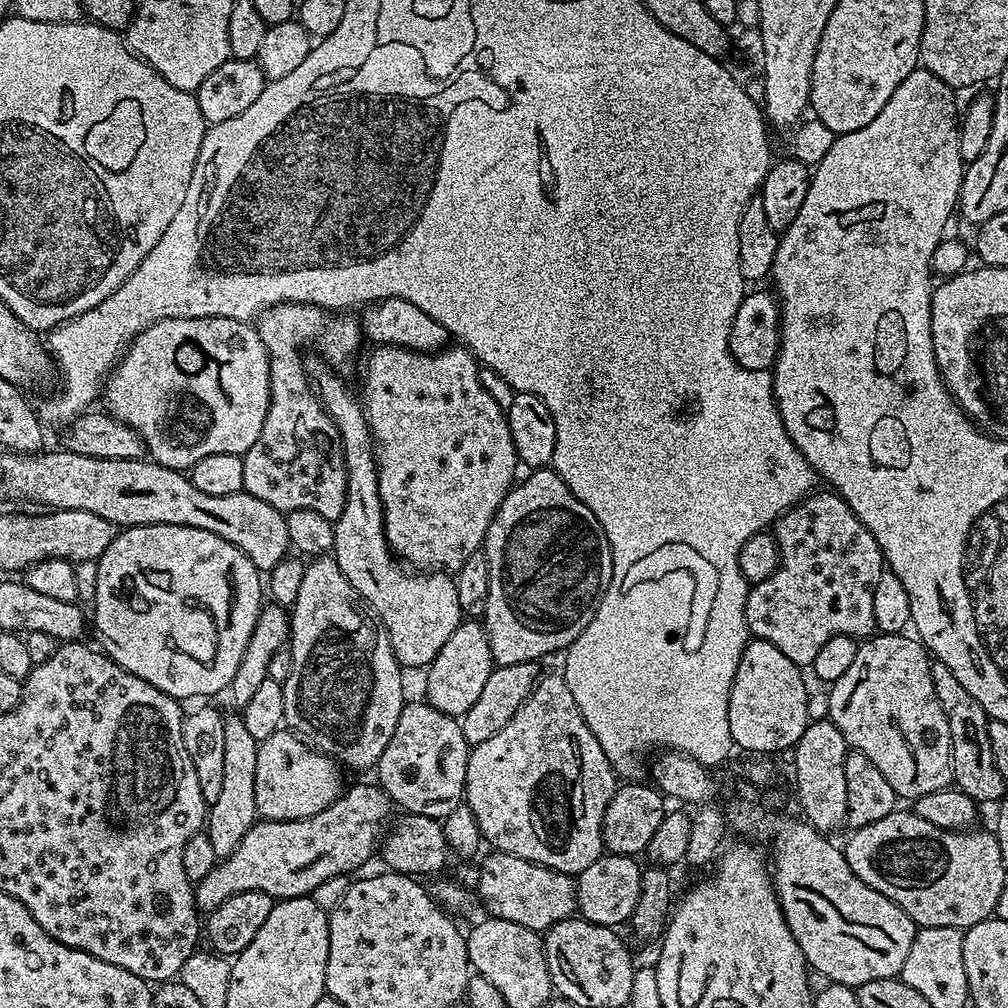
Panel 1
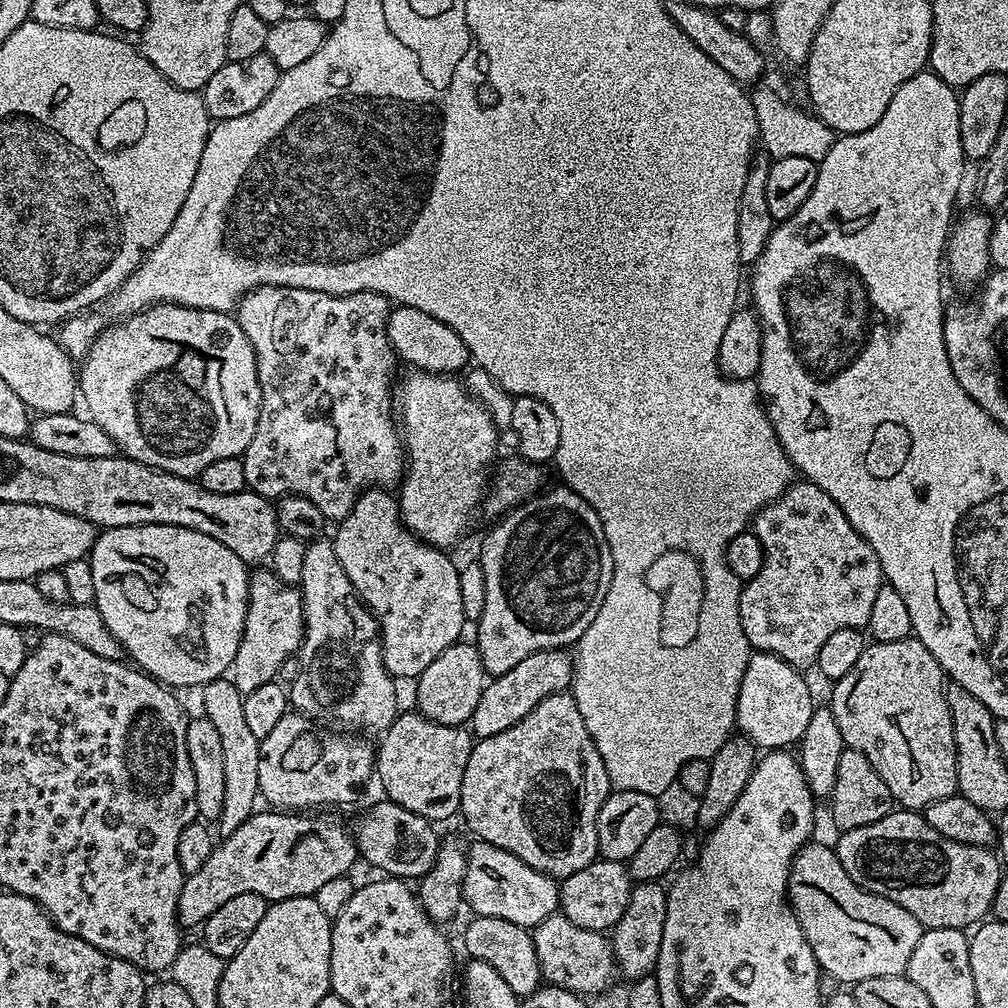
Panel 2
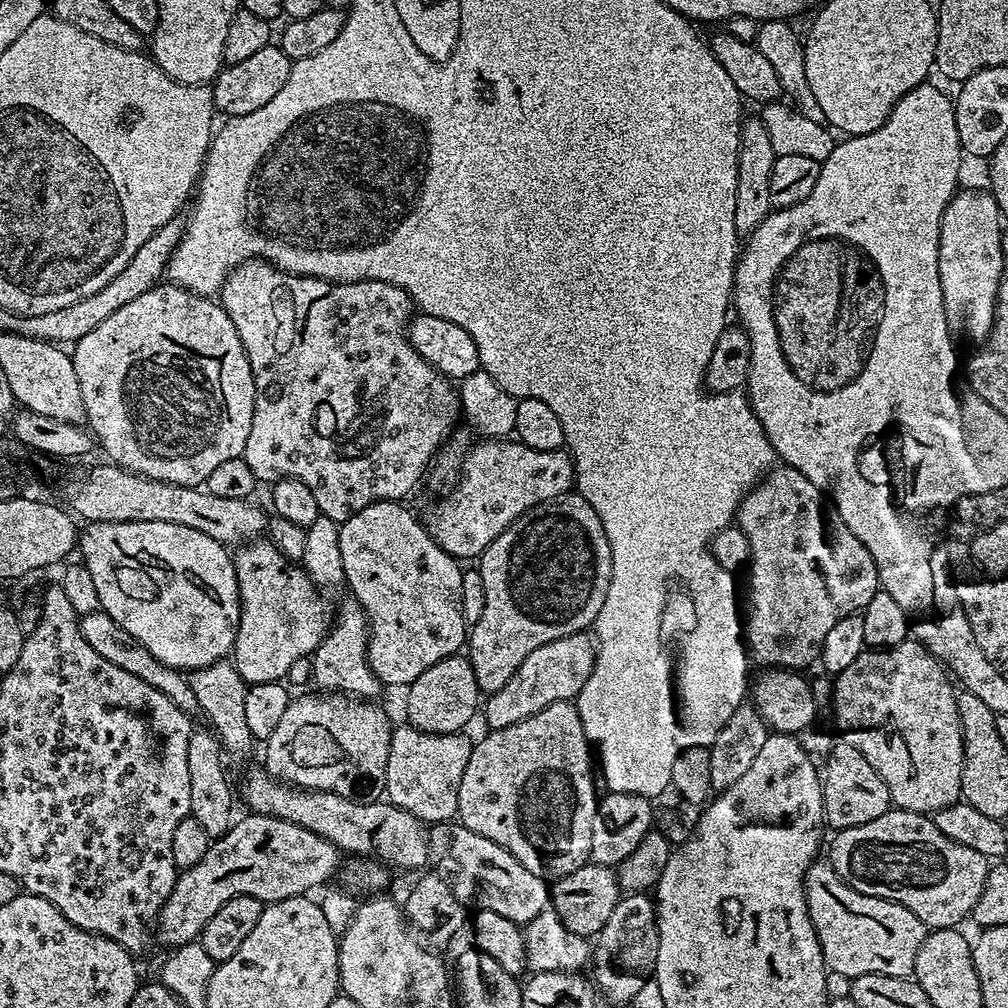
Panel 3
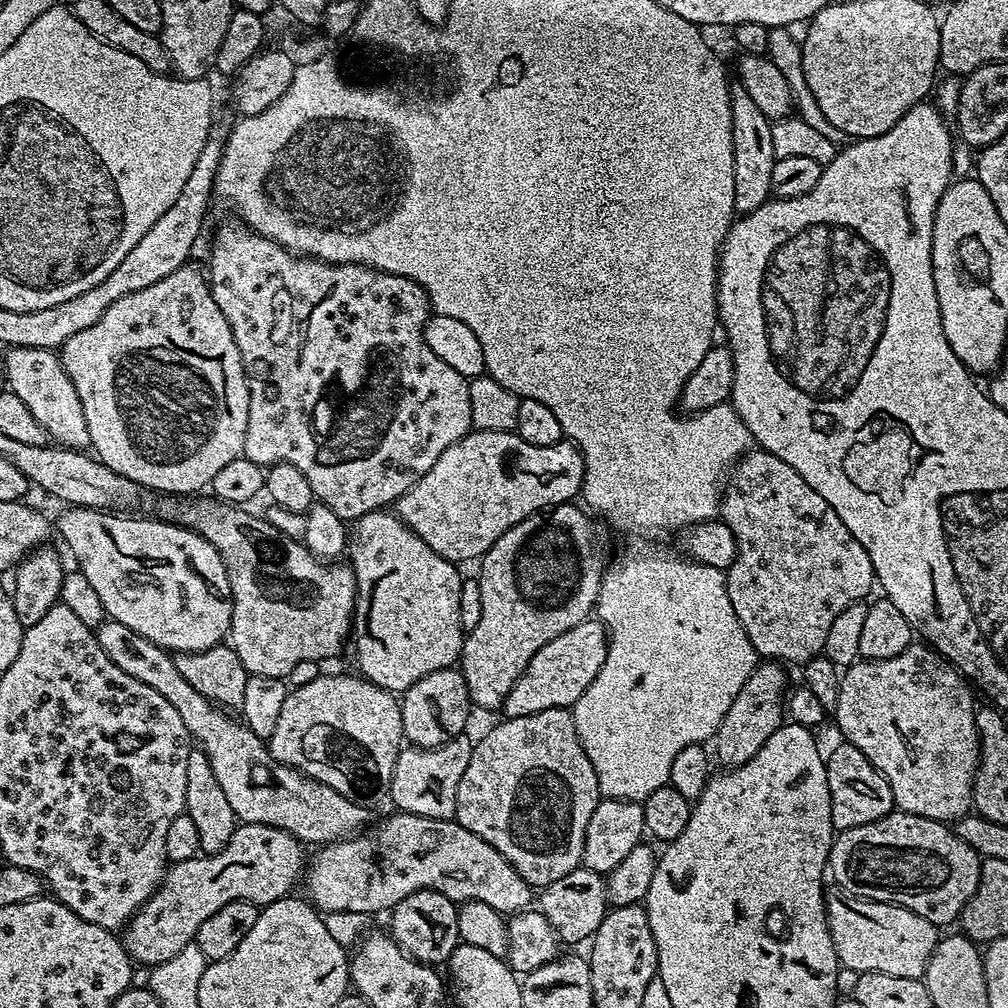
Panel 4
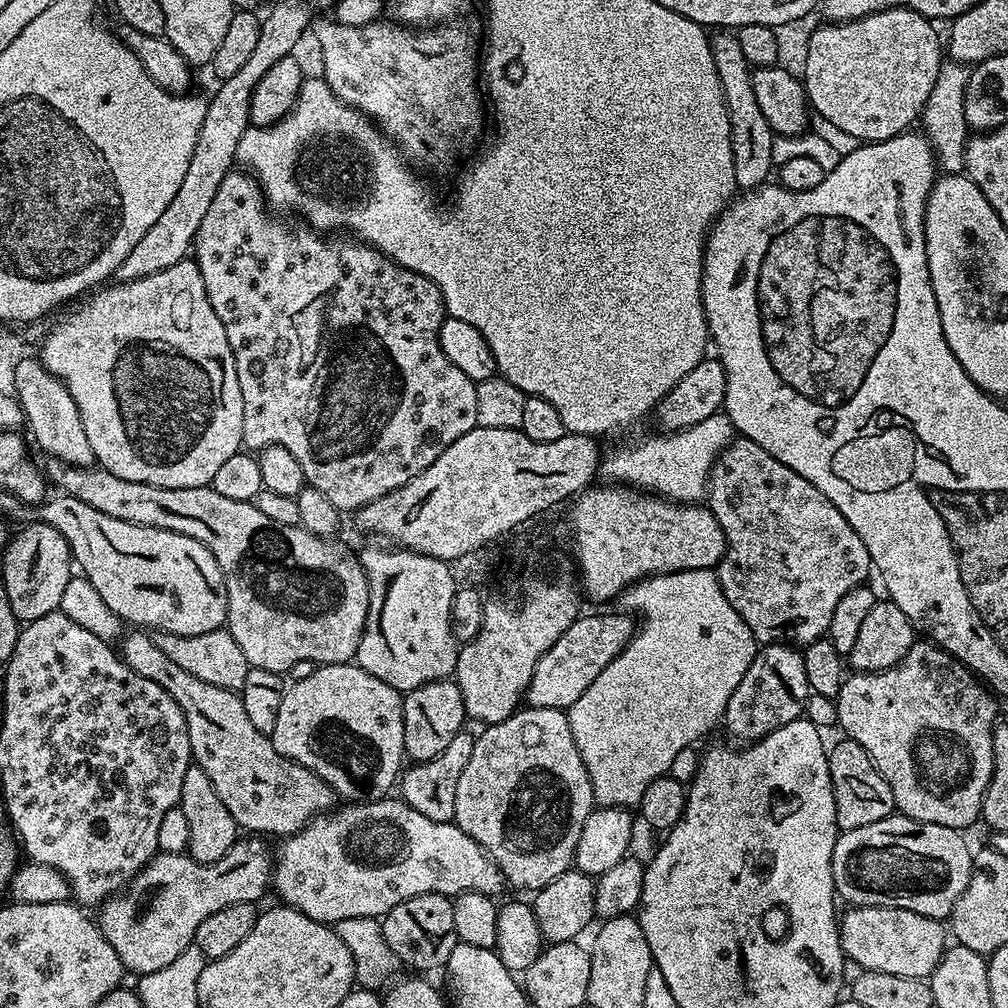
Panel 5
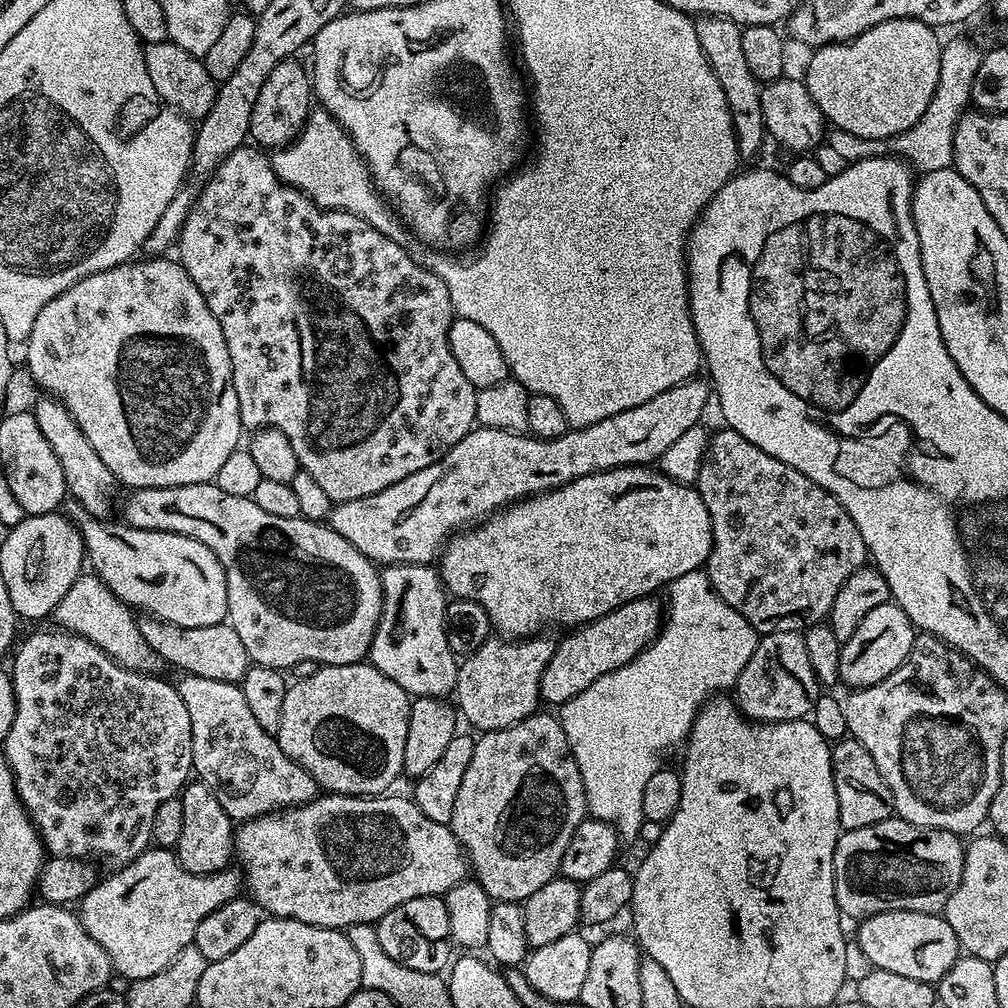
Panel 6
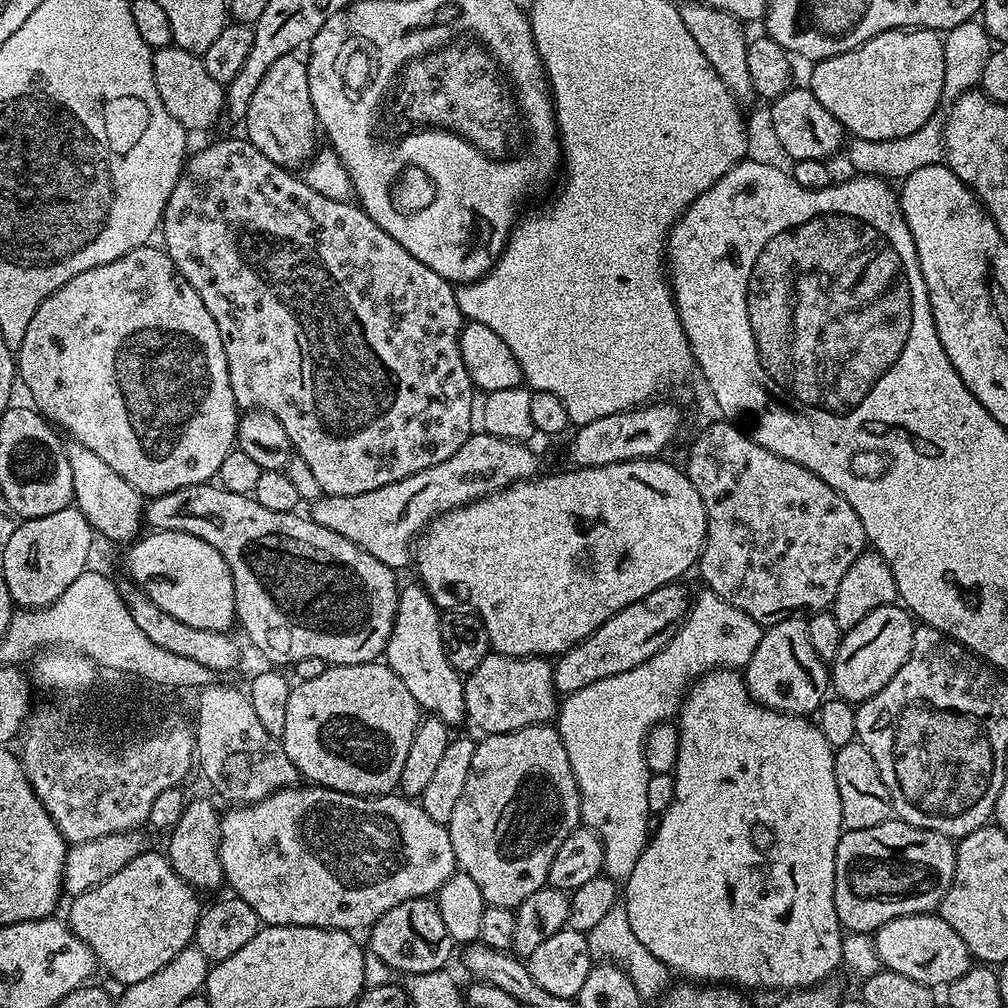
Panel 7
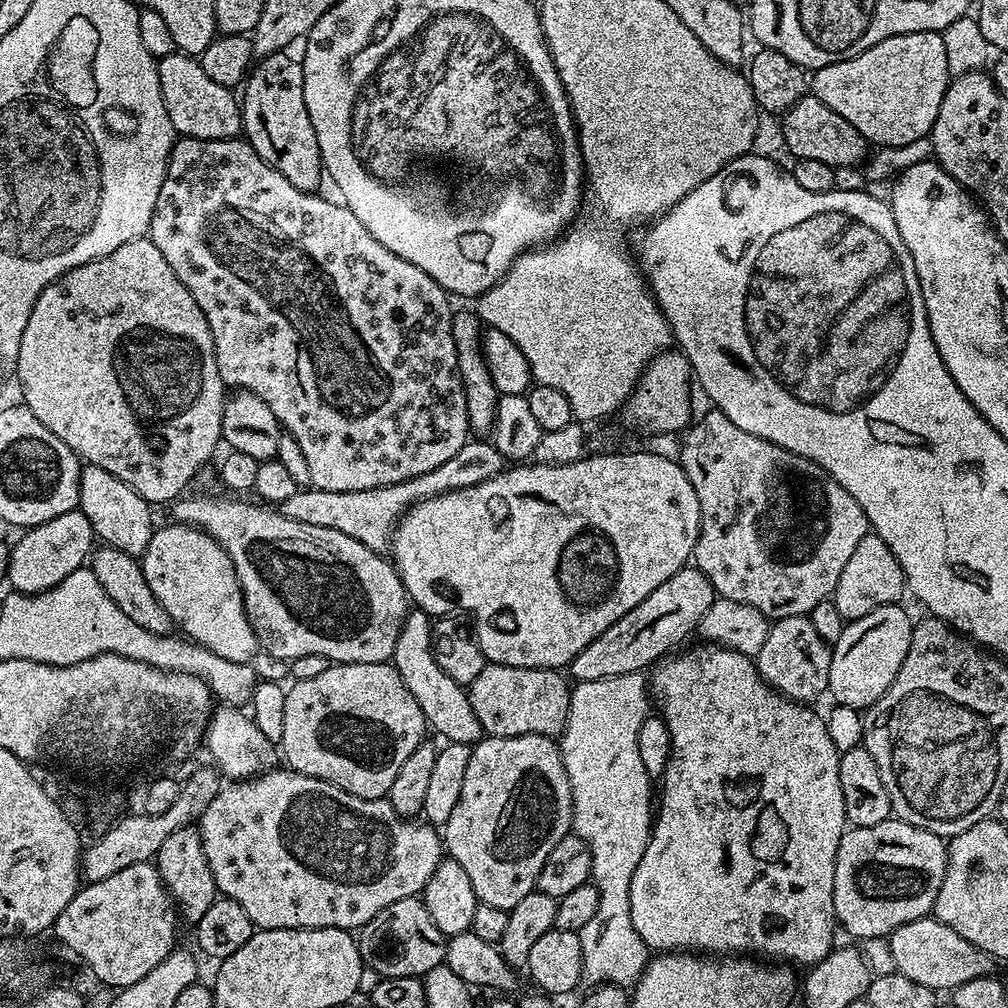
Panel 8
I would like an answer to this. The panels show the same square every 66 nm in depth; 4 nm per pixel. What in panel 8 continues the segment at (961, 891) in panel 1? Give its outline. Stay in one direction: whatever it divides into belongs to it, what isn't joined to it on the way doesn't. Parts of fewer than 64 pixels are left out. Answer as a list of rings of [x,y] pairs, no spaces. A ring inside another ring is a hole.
[[[889,818],[878,822],[878,826],[862,826],[861,828],[849,827],[844,836],[840,839],[838,854],[836,855],[836,865],[834,866],[834,910],[836,911],[836,922],[841,929],[845,928],[852,936],[857,936],[857,941],[863,942],[870,938],[885,938],[892,935],[898,926],[906,922],[925,919],[935,909],[938,890],[942,886],[942,878],[946,874],[946,862],[948,861],[948,845],[945,837],[934,834],[930,830],[922,830],[913,824],[907,824],[905,820],[899,818]]]

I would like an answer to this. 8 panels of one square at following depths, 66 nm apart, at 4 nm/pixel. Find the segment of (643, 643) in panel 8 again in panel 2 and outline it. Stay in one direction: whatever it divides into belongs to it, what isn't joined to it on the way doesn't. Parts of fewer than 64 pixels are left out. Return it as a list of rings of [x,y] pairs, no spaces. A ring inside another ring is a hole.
[[[551,648],[530,654],[530,658],[522,658],[522,662],[518,662],[514,670],[506,670],[506,674],[491,677],[484,685],[482,698],[478,698],[478,706],[474,706],[470,721],[473,737],[485,740],[494,734],[502,734],[502,730],[510,730],[510,726],[526,718],[526,714],[530,714],[538,702],[565,691],[571,685],[573,667],[573,657],[565,649]]]

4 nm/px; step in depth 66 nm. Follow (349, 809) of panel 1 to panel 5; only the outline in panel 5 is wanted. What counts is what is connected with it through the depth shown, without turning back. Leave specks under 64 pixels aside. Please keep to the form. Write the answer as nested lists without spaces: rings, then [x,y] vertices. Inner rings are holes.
[[[240,838],[218,862],[203,864],[179,852],[153,856],[127,888],[99,905],[100,932],[129,973],[143,974],[170,966],[196,939],[198,926],[222,906],[260,902],[272,882],[274,856],[260,838]]]

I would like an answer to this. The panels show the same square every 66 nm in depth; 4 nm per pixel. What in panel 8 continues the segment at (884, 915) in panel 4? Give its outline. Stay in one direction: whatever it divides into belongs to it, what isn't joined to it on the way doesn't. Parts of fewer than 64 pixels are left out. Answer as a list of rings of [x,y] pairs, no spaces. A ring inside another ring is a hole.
[[[934,918],[906,922],[898,926],[898,930],[894,930],[892,935],[887,937],[887,942],[896,963],[896,971],[906,978],[914,978],[914,982],[922,982],[922,986],[951,990],[962,986],[962,982],[991,976],[994,972],[993,957],[987,956],[985,952],[978,950],[978,946],[966,942],[962,934],[954,934],[950,926]]]

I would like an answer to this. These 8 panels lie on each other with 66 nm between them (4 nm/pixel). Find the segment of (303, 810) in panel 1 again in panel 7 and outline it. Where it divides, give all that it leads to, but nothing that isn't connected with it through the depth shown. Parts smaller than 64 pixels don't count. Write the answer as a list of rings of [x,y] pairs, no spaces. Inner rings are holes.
[[[373,662],[371,664],[338,664],[325,667],[318,678],[301,680],[295,685],[290,694],[290,702],[286,702],[286,730],[282,737],[282,743],[290,762],[294,762],[296,769],[300,771],[301,777],[313,785],[345,792],[351,796],[382,796],[391,793],[400,783],[402,766],[406,762],[406,754],[410,751],[410,742],[414,742],[414,730],[419,726],[422,719],[422,709],[418,702],[414,702],[414,694],[406,690],[402,678],[387,663]]]

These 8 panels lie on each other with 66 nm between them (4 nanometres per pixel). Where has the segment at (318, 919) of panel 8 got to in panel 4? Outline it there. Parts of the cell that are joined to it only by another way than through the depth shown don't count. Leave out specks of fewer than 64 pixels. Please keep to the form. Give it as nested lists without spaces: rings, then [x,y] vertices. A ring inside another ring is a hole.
[[[399,810],[393,813],[393,816],[378,821],[376,825],[373,823],[342,840],[333,840],[315,849],[316,857],[313,860],[311,857],[306,880],[308,876],[308,888],[312,891],[311,903],[321,913],[338,910],[387,913],[398,902],[402,902],[402,898],[423,888],[435,888],[437,892],[446,894],[446,898],[457,902],[486,902],[486,906],[494,906],[494,910],[505,914],[521,912],[533,903],[534,889],[526,882],[526,878],[522,878],[522,874],[518,874],[518,870],[514,870],[514,866],[510,866],[510,862],[506,862],[506,858],[502,858],[502,854],[498,854],[490,842],[482,842],[478,834],[470,834],[470,830],[456,823],[455,819],[431,820]]]

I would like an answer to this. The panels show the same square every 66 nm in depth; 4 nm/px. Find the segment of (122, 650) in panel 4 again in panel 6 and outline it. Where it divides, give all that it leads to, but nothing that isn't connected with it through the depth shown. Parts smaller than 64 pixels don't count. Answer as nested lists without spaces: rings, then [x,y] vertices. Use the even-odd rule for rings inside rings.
[[[181,675],[178,687],[186,710],[190,710],[190,730],[192,731],[192,767],[199,783],[207,786],[222,802],[222,810],[234,822],[253,820],[259,816],[279,813],[285,808],[295,808],[297,804],[308,804],[316,799],[318,785],[309,772],[298,762],[285,754],[273,733],[262,730],[254,719],[250,706],[246,706],[246,694],[239,683],[231,684],[214,678]]]

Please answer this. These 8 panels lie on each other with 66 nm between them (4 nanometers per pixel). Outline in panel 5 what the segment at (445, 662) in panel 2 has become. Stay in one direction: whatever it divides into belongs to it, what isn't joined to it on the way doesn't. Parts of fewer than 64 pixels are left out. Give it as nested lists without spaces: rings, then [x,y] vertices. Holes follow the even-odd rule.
[[[455,679],[435,680],[426,686],[418,686],[404,696],[404,755],[409,761],[419,762],[438,758],[446,746],[450,746],[454,734],[466,724],[462,690]]]

